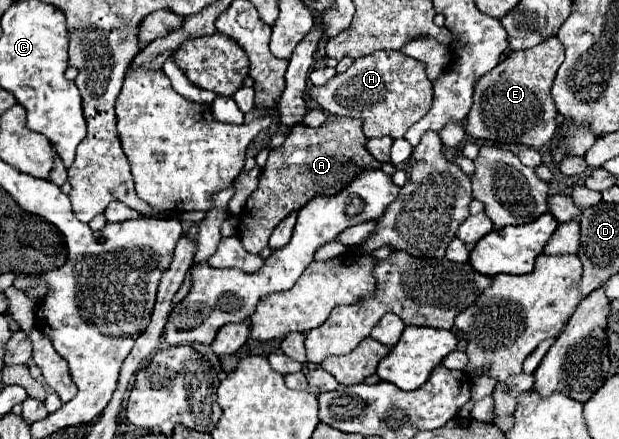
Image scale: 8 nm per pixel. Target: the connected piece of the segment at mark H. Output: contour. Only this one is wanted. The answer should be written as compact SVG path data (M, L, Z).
M381 50L357 58L347 72L335 74L321 88L311 88L309 96L331 114L361 118L367 138L401 138L409 126L419 122L429 112L433 84L427 78L423 62L403 56L399 50Z

